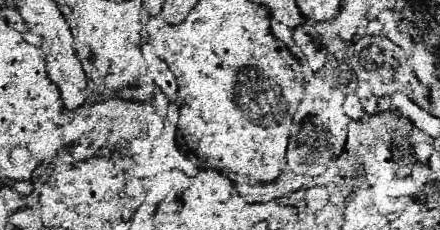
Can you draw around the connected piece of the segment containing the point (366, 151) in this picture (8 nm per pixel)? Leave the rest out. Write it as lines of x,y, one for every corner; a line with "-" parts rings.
376,110
374,114
362,114
362,118
350,120
346,128
346,144
336,158
334,170
340,176
356,176
368,160
390,160
396,164
396,174
406,178
418,164
414,156
414,142
410,142
412,134
414,134
414,124
402,118
398,112

